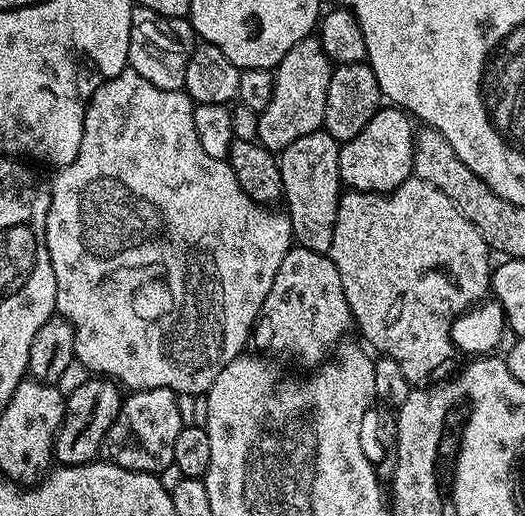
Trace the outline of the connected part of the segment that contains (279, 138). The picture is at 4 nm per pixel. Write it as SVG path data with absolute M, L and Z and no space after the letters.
M310 38L291 46L273 72L274 93L267 108L259 113L256 141L269 152L280 154L291 142L303 134L322 131L327 106L327 86L331 82L334 65L327 58L320 39Z

